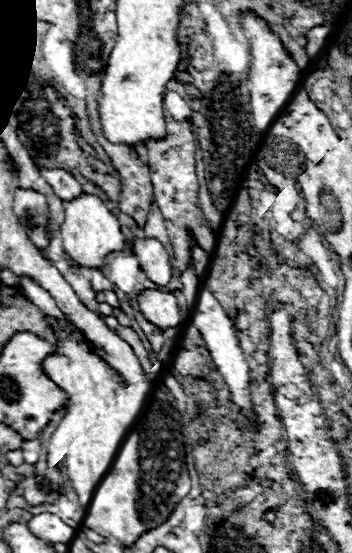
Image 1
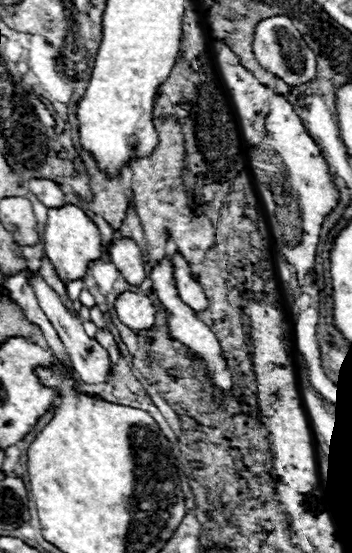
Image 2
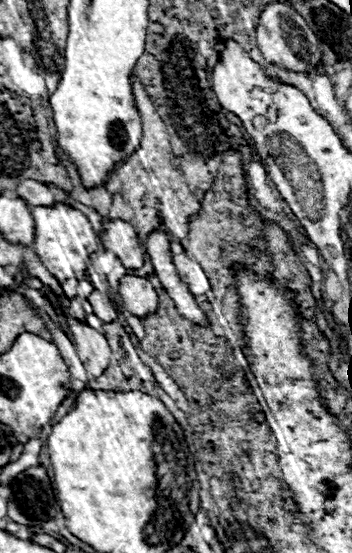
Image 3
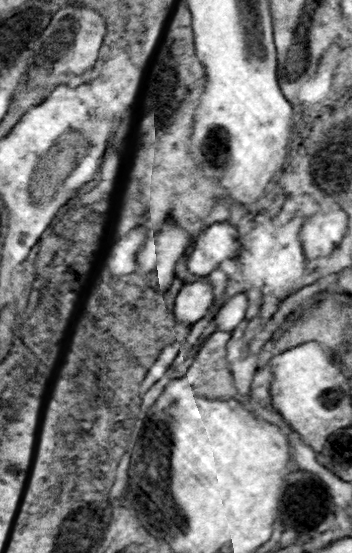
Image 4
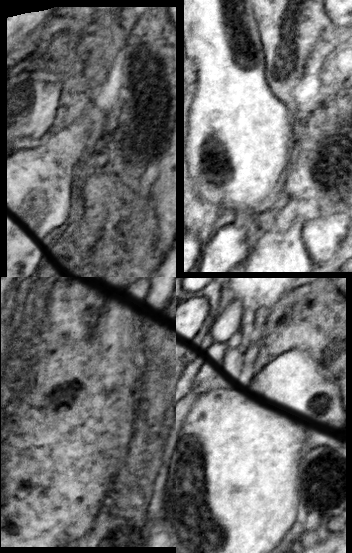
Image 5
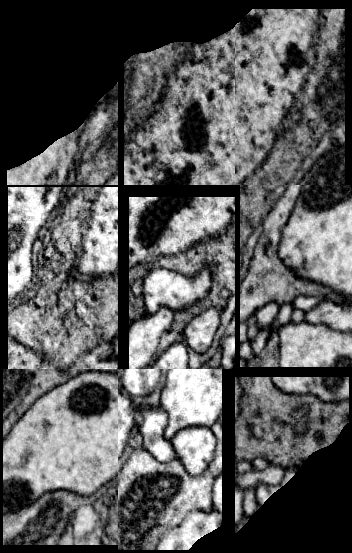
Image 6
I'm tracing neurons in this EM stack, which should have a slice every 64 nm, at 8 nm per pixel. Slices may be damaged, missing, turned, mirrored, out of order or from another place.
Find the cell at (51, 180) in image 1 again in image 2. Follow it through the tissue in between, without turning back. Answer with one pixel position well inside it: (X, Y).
(44, 191)

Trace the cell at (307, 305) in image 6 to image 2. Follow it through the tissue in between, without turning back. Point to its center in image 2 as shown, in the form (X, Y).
(91, 363)

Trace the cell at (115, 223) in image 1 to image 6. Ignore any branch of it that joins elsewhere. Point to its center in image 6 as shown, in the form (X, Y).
(198, 391)

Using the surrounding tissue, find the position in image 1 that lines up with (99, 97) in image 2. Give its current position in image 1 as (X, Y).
(113, 95)

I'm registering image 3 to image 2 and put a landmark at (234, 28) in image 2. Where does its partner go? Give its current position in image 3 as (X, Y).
(235, 8)

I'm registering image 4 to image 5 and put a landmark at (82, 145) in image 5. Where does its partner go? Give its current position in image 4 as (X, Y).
(119, 101)

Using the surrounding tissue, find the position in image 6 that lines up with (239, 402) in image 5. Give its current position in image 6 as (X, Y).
(302, 274)

